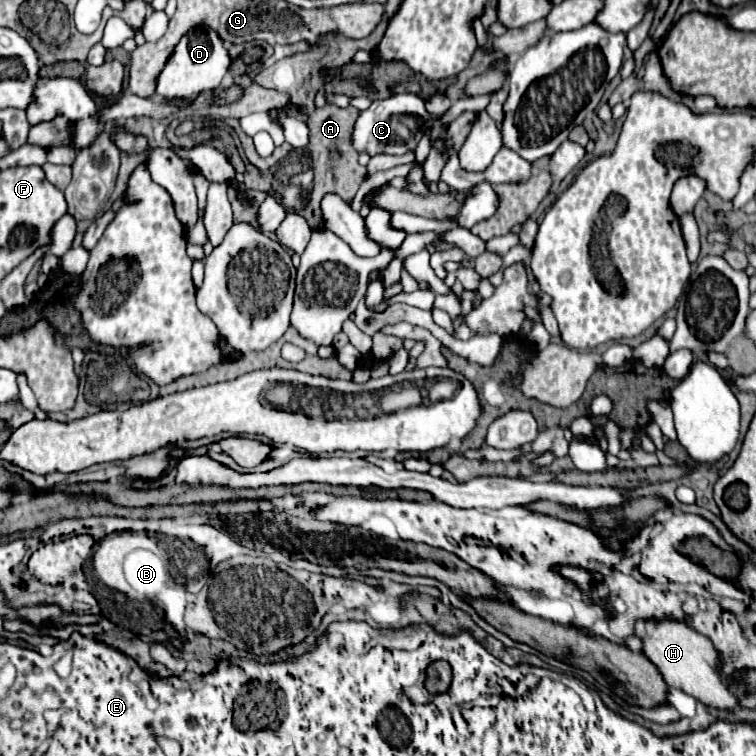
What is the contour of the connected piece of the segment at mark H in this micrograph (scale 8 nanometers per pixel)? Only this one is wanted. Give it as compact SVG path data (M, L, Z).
M645 619L643 629L643 655L657 667L667 685L677 687L711 707L733 709L739 705L737 689L727 689L723 677L717 673L717 651L705 635L697 633L691 625L683 625L679 619Z

